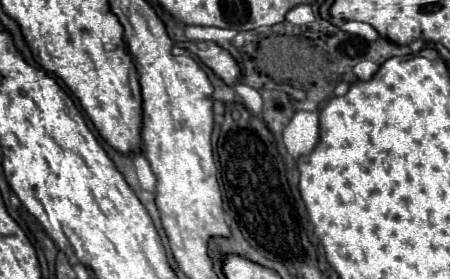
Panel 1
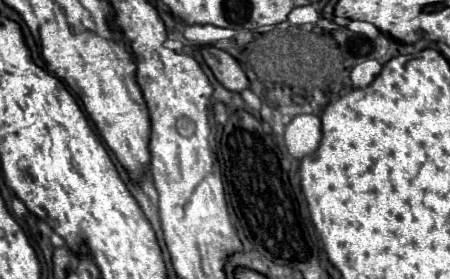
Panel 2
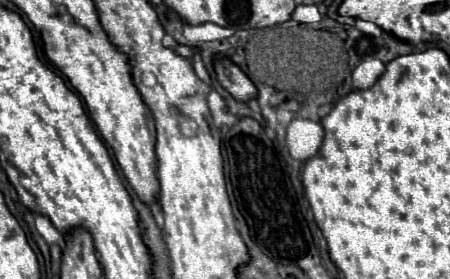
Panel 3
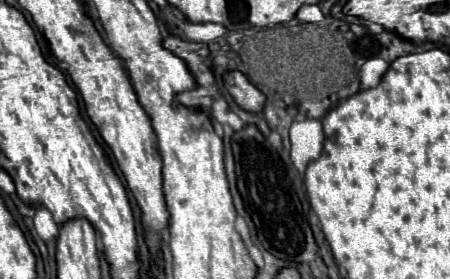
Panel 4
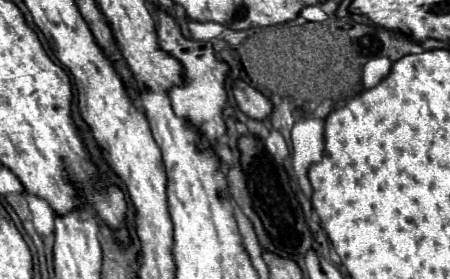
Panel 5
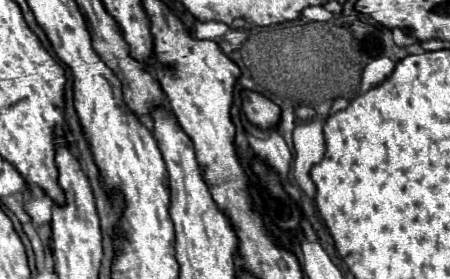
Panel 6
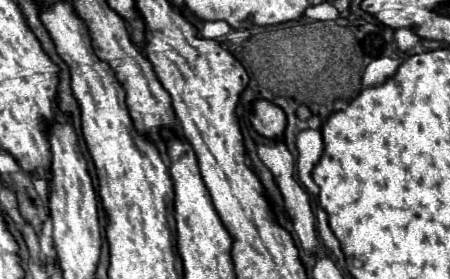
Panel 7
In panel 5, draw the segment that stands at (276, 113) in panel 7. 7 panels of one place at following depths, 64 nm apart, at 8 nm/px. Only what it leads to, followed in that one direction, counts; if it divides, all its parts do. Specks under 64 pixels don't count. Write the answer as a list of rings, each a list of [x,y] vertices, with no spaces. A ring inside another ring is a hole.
[[[236,80],[232,86],[232,92],[238,102],[238,108],[246,116],[250,116],[254,120],[266,120],[270,116],[272,102],[264,94],[260,94],[256,88],[246,84],[244,80]]]

